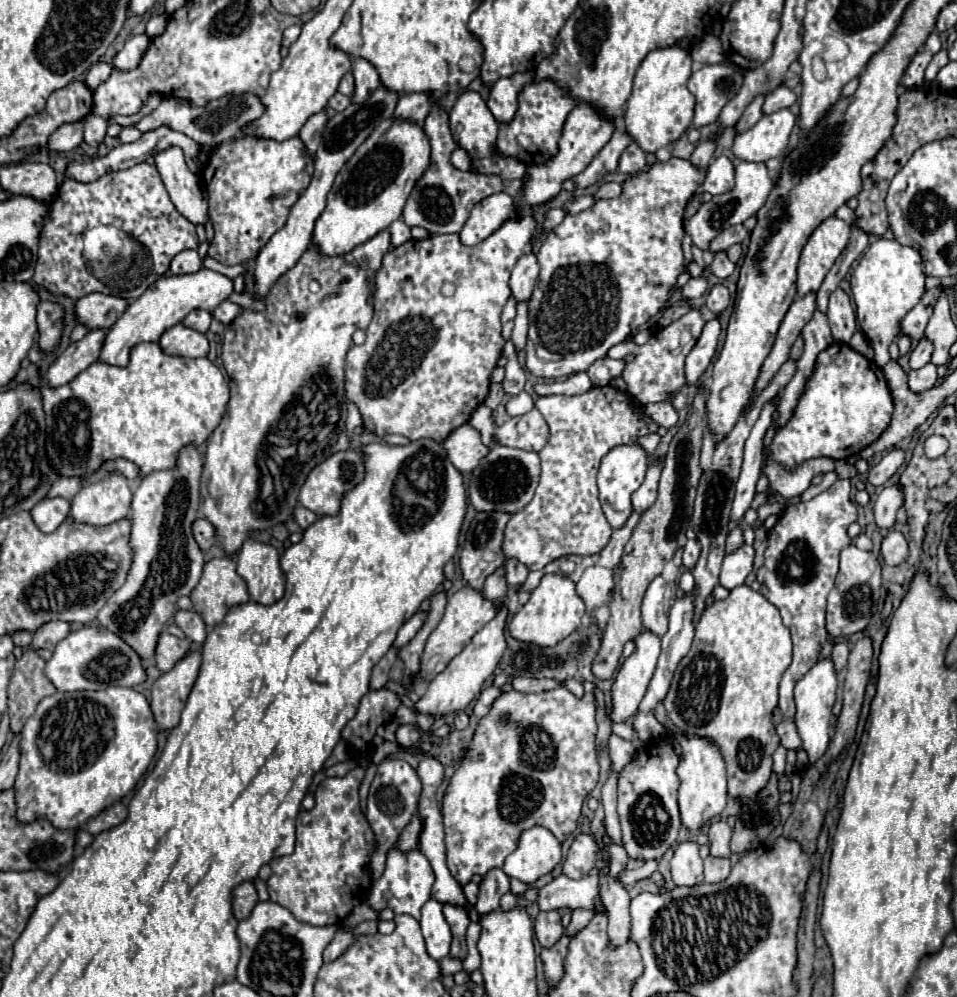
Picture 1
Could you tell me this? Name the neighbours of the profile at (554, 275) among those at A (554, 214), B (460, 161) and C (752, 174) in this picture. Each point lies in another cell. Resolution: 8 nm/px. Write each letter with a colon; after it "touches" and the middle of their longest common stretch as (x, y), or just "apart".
A: touches (558, 223)
B: apart
C: touches (683, 227)

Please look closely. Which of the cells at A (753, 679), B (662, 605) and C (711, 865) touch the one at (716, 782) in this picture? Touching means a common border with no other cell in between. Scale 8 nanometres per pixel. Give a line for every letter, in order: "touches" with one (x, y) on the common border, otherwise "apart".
A: touches (720, 756)
B: apart
C: apart

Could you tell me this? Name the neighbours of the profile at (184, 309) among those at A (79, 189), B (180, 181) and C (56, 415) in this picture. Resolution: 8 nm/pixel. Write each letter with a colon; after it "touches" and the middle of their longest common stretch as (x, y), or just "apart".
A: touches (148, 287)
B: apart
C: touches (129, 355)

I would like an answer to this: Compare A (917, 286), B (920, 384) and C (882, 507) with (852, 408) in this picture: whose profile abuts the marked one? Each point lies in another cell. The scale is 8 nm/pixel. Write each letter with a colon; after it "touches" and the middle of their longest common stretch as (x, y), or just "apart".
A: touches (876, 363)
B: apart
C: apart

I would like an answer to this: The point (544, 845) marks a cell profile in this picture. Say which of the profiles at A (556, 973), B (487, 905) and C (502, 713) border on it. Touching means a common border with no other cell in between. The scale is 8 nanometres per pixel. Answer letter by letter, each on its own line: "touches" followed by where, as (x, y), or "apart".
A: apart
B: touches (505, 873)
C: touches (525, 830)

